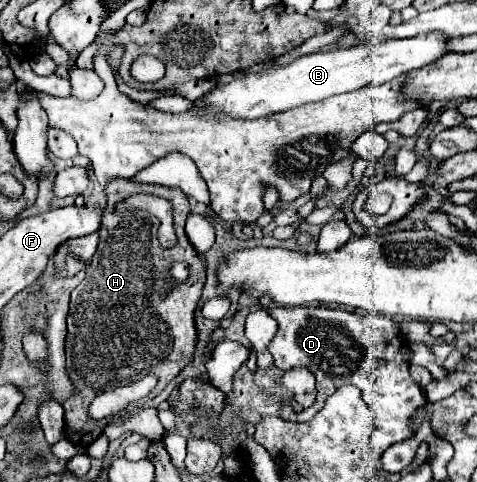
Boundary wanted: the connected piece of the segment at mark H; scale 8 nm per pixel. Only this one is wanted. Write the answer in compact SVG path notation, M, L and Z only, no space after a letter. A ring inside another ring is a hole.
M126 178L110 180L110 184L106 184L106 196L108 206L98 230L100 244L92 256L92 264L86 270L84 282L80 282L72 292L68 314L66 368L78 392L62 406L66 438L76 446L90 446L104 432L104 426L112 422L112 418L94 420L88 416L88 406L96 394L154 374L158 376L158 384L152 390L152 396L156 396L190 362L196 344L194 310L202 294L206 272L204 256L196 252L184 232L190 206L182 190L154 184L134 184L132 178ZM138 192L172 200L174 230L178 236L174 248L160 246L160 224L156 216L142 210L126 210L122 214L116 212L118 202ZM174 260L186 260L186 264L190 264L190 280L166 292L166 268L170 268Z

